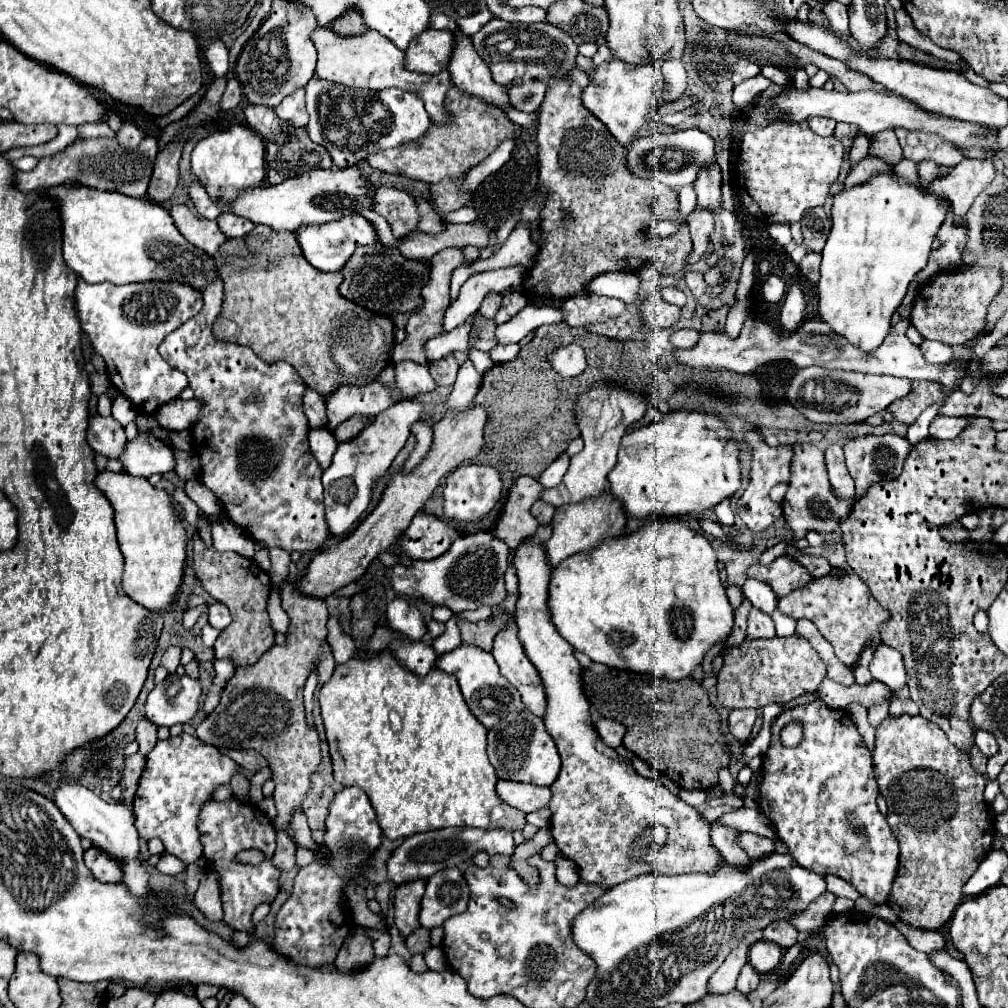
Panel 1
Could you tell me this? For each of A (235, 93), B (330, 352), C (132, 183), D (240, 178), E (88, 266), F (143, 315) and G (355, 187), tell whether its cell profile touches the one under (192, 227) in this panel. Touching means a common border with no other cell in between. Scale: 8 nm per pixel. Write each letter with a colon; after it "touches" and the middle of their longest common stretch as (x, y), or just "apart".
A: apart
B: touches (219, 247)
C: apart
D: apart
E: touches (185, 238)
F: apart
G: touches (207, 218)

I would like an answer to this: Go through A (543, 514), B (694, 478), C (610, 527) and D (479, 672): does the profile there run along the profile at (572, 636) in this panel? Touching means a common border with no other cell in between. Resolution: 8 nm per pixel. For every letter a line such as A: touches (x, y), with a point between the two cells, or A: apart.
A: apart
B: touches (657, 517)
C: touches (587, 551)
D: apart

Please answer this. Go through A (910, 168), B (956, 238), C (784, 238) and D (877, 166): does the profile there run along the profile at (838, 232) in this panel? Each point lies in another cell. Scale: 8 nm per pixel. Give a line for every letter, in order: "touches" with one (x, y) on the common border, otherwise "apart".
A: touches (905, 178)
B: touches (924, 266)
C: apart
D: touches (864, 180)

